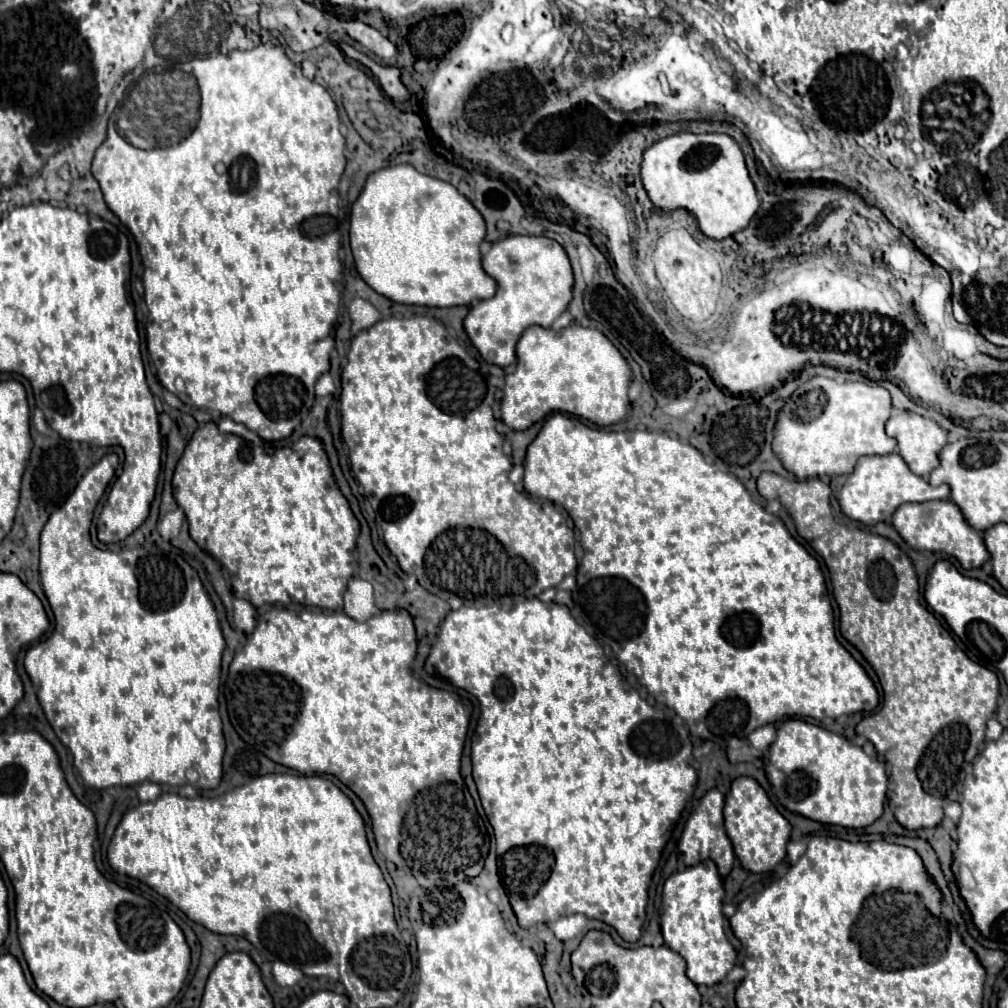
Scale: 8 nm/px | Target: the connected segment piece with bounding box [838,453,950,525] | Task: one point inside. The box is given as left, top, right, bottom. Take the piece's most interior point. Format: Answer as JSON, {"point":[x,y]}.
{"point":[879,485]}

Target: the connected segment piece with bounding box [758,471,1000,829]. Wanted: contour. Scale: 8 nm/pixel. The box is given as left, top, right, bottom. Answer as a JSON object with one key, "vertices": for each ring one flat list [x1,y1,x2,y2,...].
{"vertices":[[764,471,758,477,758,489,764,497,774,495,788,507,798,535,812,541,812,547,826,561,834,599,840,609,840,633,870,661,880,679,884,703,876,715,870,715,868,721,860,721,856,731,874,743,878,755,892,767,890,775,896,787,890,809,894,817,906,829,936,827,944,819,944,807,960,799,964,779,972,771,974,757,978,757,980,745,984,743,986,721,994,717,1000,693,996,673,968,659,942,623,920,605,920,585,914,565,896,543,858,527,846,527,834,519,830,509,832,489,828,483,822,483,820,479,790,481]]}

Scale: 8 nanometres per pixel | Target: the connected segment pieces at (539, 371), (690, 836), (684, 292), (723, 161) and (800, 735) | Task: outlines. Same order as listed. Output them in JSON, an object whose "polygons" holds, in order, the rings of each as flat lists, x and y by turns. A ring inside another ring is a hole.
{"polygons":[[[568,325,566,329,552,331,544,327,528,327,516,345,518,363,506,375,504,397,502,397,502,421,516,429,528,429,548,413,560,411,576,417,584,417,596,425,612,425,626,419,630,411,628,387,630,387,630,365,622,357,622,353,612,345,612,341,592,327]],[[710,789,702,797,700,805,690,815,690,819,684,827,684,833,678,841,678,859,684,865,698,865,700,861,712,859,712,861,716,861,716,867,720,869,720,875,726,877,732,869,732,863,734,863,734,851,732,851,732,841,730,841,730,837,726,835,726,829,724,829,722,807,724,807,724,795,718,789]],[[672,229,658,237,654,253,652,253,656,277,670,297,672,305,690,321,704,321,708,319,718,301,720,285,722,285,722,273,718,267,718,261,712,253,702,249,696,239,686,229]],[[680,133,660,139,644,153,642,183,662,213,678,207,688,209,698,219,700,231,710,239,726,239,742,231,760,207,744,155,738,143,724,133]],[[786,719,778,727,776,741,770,745,766,775,786,809,820,823,864,829,884,813,888,783,884,761,868,757,846,737,800,719]]]}

